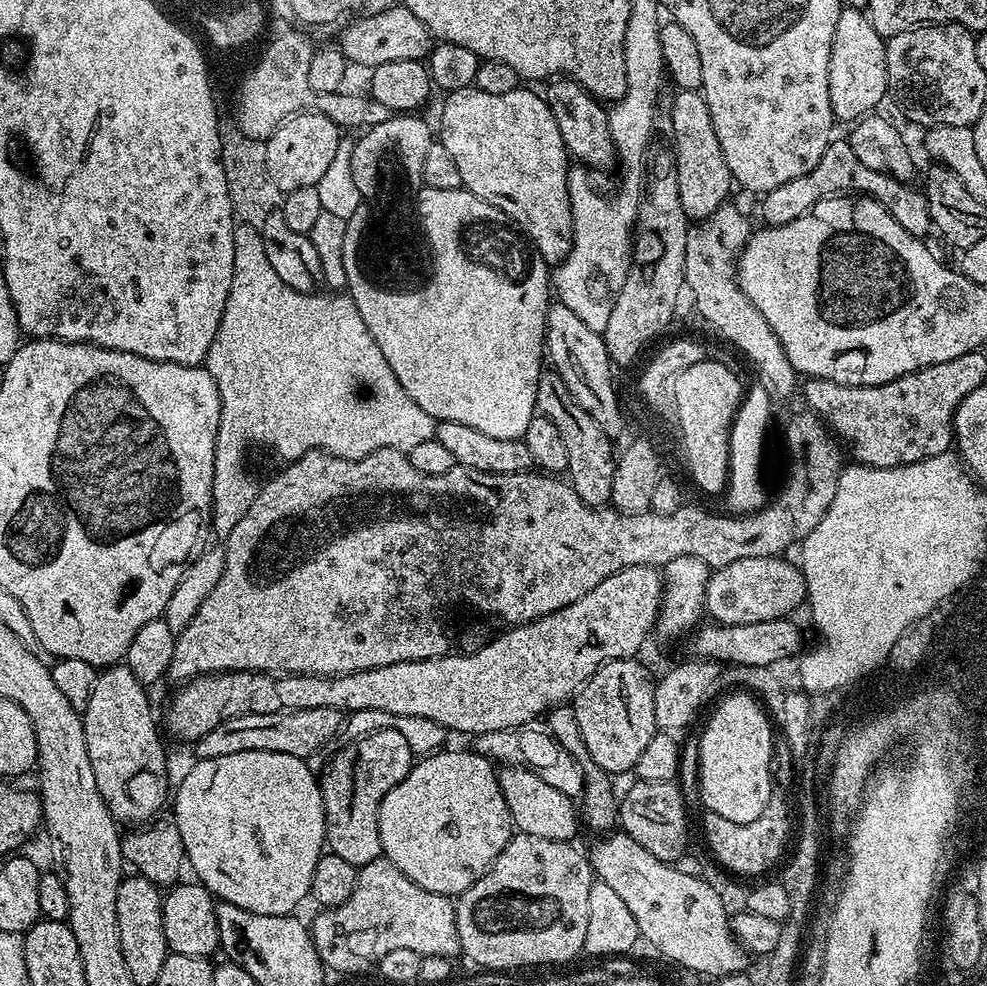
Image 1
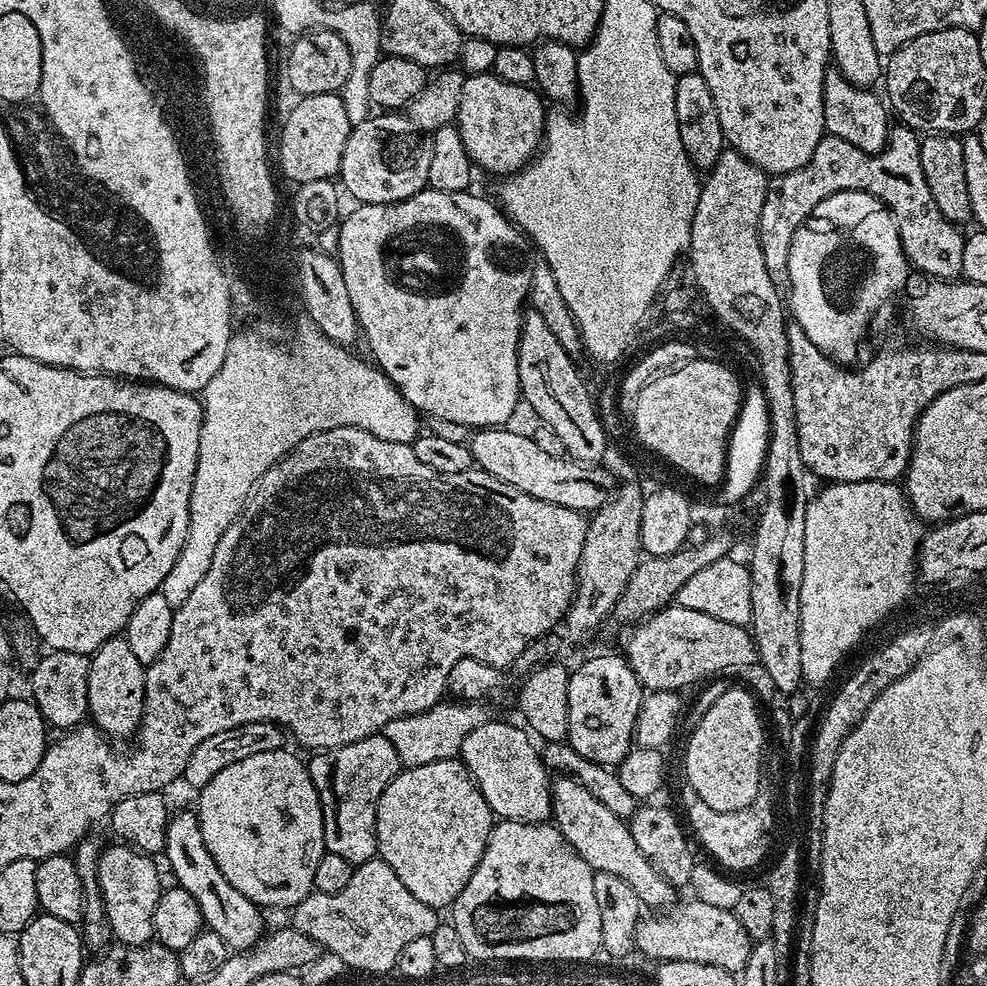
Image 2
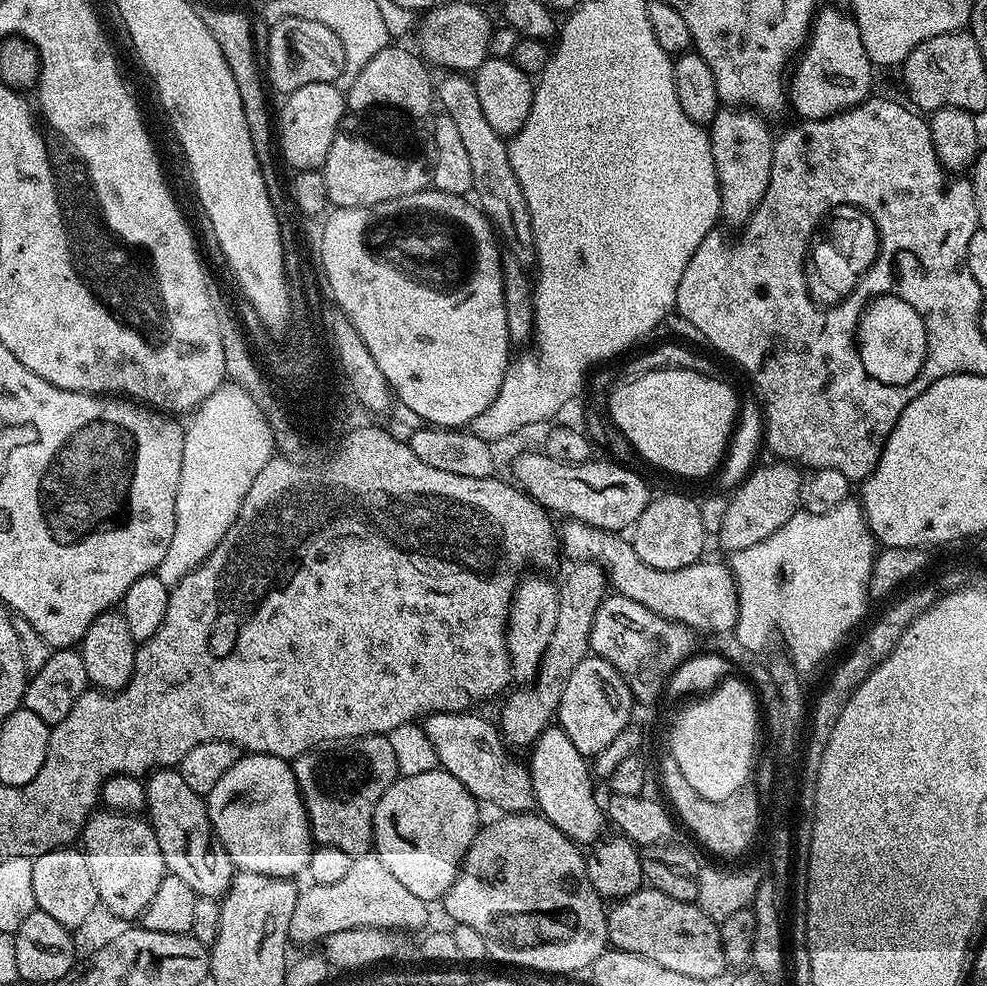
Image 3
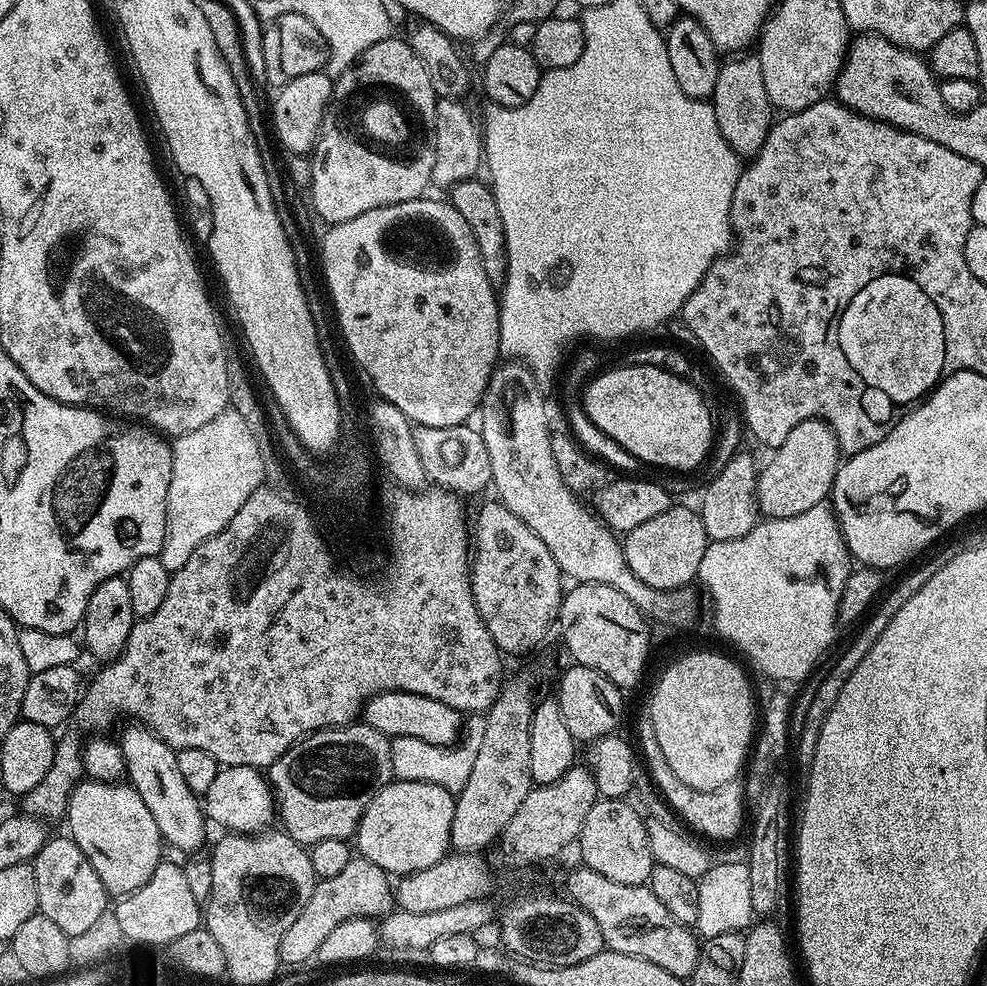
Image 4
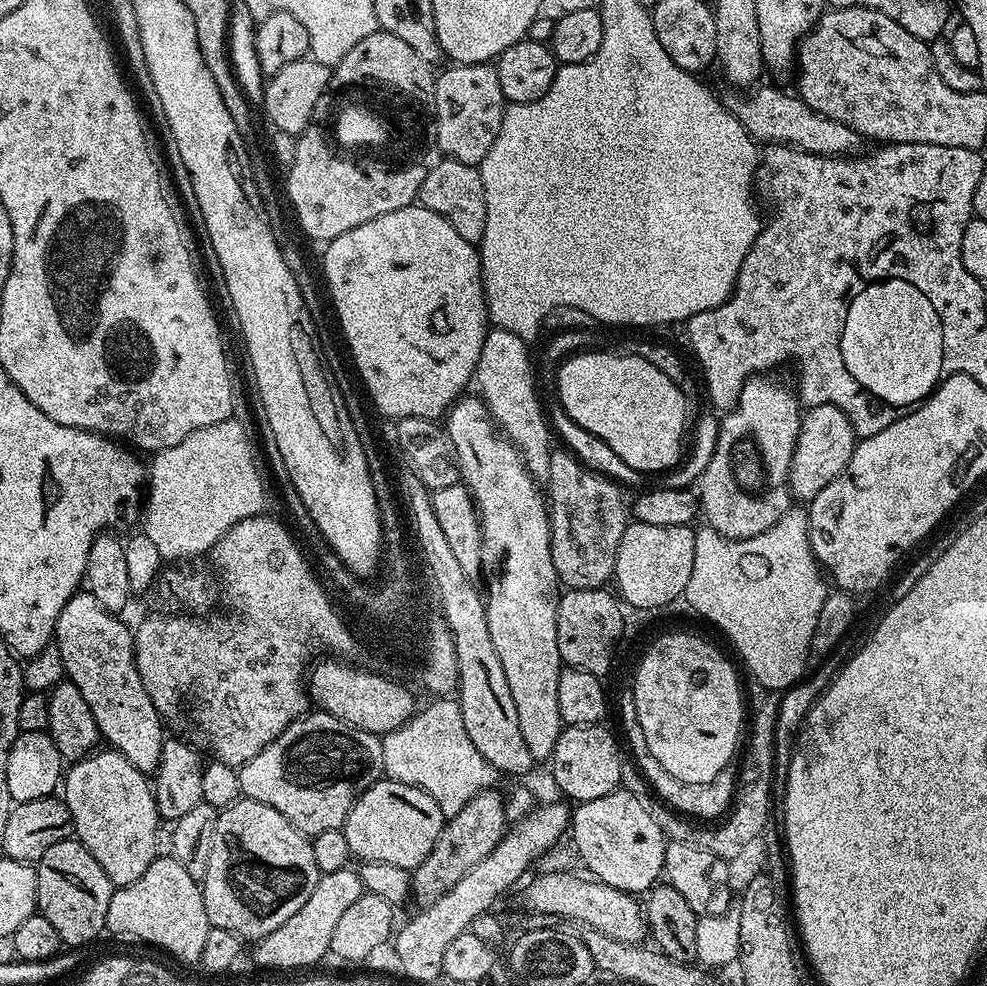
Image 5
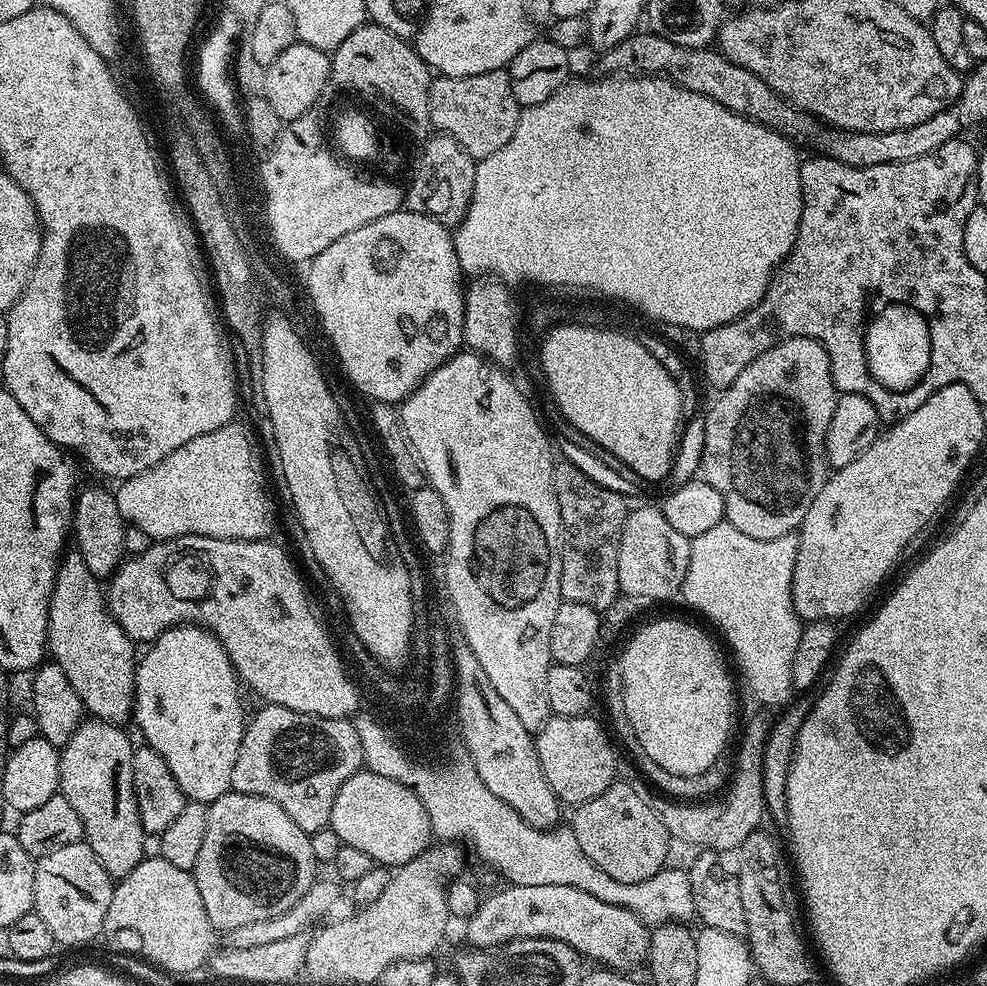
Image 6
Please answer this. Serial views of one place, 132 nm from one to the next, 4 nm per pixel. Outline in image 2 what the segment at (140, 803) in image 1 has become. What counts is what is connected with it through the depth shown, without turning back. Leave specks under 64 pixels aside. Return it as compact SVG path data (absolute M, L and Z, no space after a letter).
M123 635L112 636L96 652L93 652L88 665L90 674L88 675L88 714L91 723L95 724L105 736L115 738L115 736L135 737L140 719L144 713L144 691L146 690L146 678L144 673L146 665L138 662L138 658L130 650L130 642L126 642Z

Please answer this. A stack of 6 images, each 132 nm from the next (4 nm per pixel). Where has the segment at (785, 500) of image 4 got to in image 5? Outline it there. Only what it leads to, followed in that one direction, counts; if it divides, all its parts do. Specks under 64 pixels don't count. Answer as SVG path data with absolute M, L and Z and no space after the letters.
M813 404L803 413L800 426L800 437L794 450L792 469L788 475L788 485L792 487L792 495L797 501L811 502L834 478L844 472L844 467L854 454L858 437L850 418L838 406L833 404Z

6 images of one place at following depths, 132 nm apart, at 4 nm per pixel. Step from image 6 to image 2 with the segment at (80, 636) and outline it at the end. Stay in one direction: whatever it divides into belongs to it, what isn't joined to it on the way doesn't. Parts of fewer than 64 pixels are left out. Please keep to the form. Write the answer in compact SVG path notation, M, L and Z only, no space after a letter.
M195 811L180 812L177 816L175 813L169 819L163 855L168 856L168 864L176 875L175 883L185 888L194 897L194 902L198 902L207 931L218 934L222 942L228 944L229 949L240 954L260 943L266 932L264 920L260 917L261 909L254 902L250 902L246 894L234 890L230 882L222 879L218 862L214 862L210 850L206 850L206 842L202 842L200 819L196 817Z

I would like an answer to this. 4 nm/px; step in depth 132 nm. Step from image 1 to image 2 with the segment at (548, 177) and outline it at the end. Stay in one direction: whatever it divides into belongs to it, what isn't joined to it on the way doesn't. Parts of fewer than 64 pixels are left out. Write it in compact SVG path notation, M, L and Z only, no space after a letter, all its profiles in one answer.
M491 72L465 75L463 79L454 121L462 134L462 146L477 169L485 168L499 178L511 177L528 165L542 143L545 101L535 87L502 82Z

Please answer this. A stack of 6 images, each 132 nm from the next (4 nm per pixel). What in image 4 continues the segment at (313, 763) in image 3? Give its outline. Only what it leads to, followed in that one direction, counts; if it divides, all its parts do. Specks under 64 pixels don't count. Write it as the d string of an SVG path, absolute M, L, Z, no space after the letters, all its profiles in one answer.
M353 722L338 728L324 728L321 732L312 732L309 736L303 736L286 754L282 754L266 769L266 779L272 789L272 799L276 801L278 820L281 820L283 831L287 832L290 838L294 838L296 844L310 846L314 842L323 842L326 838L338 838L339 840L351 841L356 834L356 827L360 825L362 814L366 806L370 806L372 799L383 790L386 785L391 784L394 777L392 774L392 763L390 762L390 740L378 730L363 722Z

